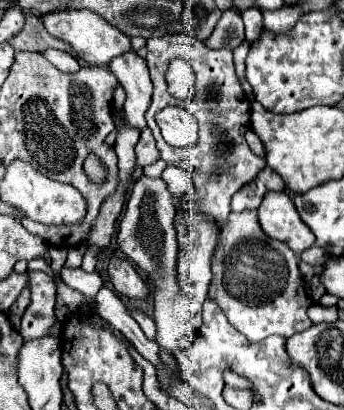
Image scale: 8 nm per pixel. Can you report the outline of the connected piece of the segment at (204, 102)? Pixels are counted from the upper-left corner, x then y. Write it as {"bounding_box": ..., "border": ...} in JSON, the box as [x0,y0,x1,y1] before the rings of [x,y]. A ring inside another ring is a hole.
{"bounding_box":[146,33,266,225],"border":[[[186,33],[150,37],[146,41],[146,49],[148,49],[146,63],[150,69],[152,83],[154,83],[154,97],[152,97],[152,105],[146,113],[146,121],[156,139],[156,147],[168,165],[184,167],[194,179],[196,193],[182,195],[182,203],[186,203],[186,201],[190,203],[190,199],[198,201],[198,211],[206,211],[206,215],[214,215],[214,219],[218,219],[218,223],[222,225],[226,221],[226,215],[230,213],[232,195],[240,187],[250,183],[258,175],[258,171],[262,171],[262,167],[266,165],[266,161],[262,157],[252,155],[252,151],[244,139],[244,133],[250,127],[250,103],[238,83],[238,77],[236,77],[236,71],[232,65],[232,51],[230,49],[208,49],[204,43],[194,41],[194,37],[190,37]],[[172,57],[184,59],[196,71],[198,93],[194,99],[186,101],[186,109],[192,111],[194,117],[198,119],[200,135],[198,135],[198,141],[186,149],[170,147],[162,139],[160,129],[156,127],[156,121],[154,121],[154,115],[162,109],[162,101],[172,101],[168,97],[166,81],[164,81],[164,73],[168,69],[168,63],[172,61]]]}

